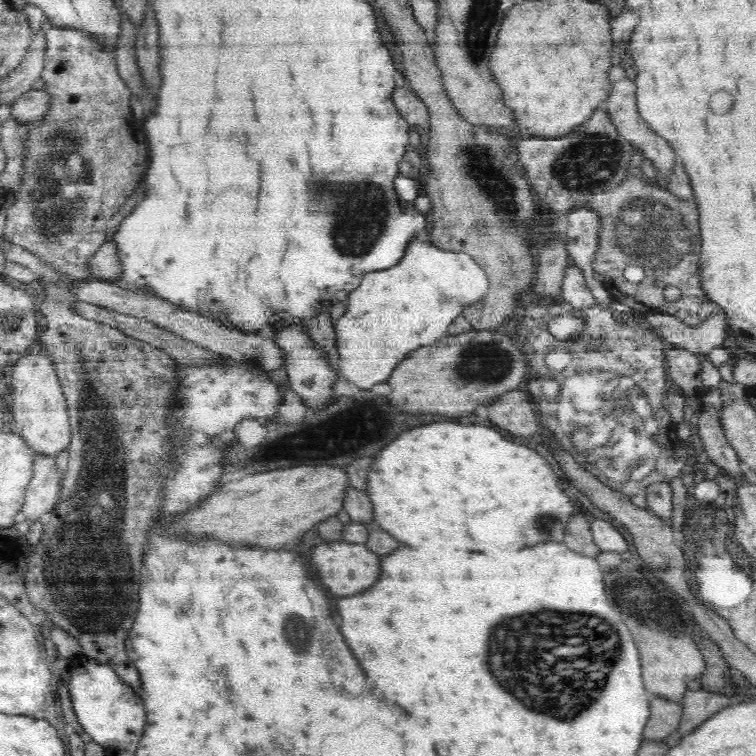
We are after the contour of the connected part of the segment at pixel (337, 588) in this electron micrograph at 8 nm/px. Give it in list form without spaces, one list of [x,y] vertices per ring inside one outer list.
[[[334,542],[334,544],[324,544],[318,546],[310,552],[312,566],[320,572],[324,586],[332,590],[334,596],[352,596],[368,586],[372,586],[378,580],[380,574],[380,558],[366,550],[365,543]]]

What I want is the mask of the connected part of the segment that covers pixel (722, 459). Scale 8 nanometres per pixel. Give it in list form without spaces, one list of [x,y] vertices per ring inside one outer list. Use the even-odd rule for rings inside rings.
[[[708,405],[699,414],[698,434],[704,444],[704,451],[719,469],[724,469],[734,478],[744,480],[744,472],[740,468],[742,463],[734,448],[728,445],[719,421],[720,413],[720,407]]]

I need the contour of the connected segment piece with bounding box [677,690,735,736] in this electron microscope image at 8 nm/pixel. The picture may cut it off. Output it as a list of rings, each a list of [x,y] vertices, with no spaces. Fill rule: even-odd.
[[[687,690],[681,702],[681,720],[677,731],[683,736],[694,732],[713,714],[730,706],[735,700],[704,690]]]

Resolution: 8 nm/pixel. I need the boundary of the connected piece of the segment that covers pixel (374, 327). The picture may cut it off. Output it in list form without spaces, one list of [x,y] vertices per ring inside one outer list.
[[[416,238],[407,246],[406,254],[402,260],[391,266],[390,268],[379,270],[374,273],[364,273],[361,278],[360,286],[353,290],[346,300],[346,310],[344,314],[335,323],[335,335],[336,335],[336,351],[334,361],[338,370],[338,376],[341,381],[348,380],[353,385],[356,385],[359,389],[372,388],[372,385],[376,385],[380,382],[386,382],[391,374],[394,372],[396,366],[399,365],[400,360],[404,360],[406,356],[416,348],[426,346],[427,344],[433,343],[434,340],[438,341],[448,334],[448,328],[450,324],[465,311],[469,311],[470,304],[472,302],[480,302],[480,298],[484,298],[485,291],[488,290],[488,275],[482,266],[476,264],[470,256],[466,253],[460,254],[459,252],[438,250],[431,244],[428,244],[421,238]]]

